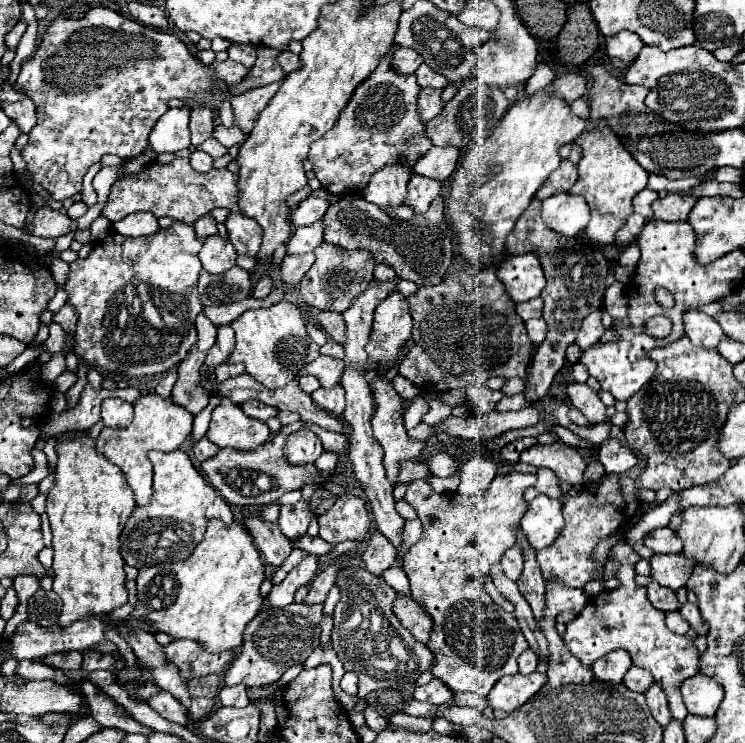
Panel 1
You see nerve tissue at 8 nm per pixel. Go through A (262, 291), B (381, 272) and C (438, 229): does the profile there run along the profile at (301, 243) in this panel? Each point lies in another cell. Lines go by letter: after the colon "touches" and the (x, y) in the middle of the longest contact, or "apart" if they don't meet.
A: apart
B: apart
C: touches (322, 229)

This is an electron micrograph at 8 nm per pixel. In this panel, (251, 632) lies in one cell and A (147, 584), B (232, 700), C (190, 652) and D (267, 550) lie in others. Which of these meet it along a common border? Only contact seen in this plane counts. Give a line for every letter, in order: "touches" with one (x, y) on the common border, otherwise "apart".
A: touches (247, 625)
B: touches (237, 684)
C: touches (231, 661)
D: apart

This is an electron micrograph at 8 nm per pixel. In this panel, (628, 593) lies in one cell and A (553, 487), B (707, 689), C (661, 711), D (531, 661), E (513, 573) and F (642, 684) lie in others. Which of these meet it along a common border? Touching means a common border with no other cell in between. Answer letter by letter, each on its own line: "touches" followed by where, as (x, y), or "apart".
A: apart
B: touches (681, 693)
C: touches (666, 697)
D: apart
E: apart
F: touches (645, 669)

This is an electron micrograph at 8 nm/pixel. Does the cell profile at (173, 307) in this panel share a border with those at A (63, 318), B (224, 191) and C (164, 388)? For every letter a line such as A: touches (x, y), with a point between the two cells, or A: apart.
A: touches (77, 316)
B: touches (193, 228)
C: touches (168, 370)

